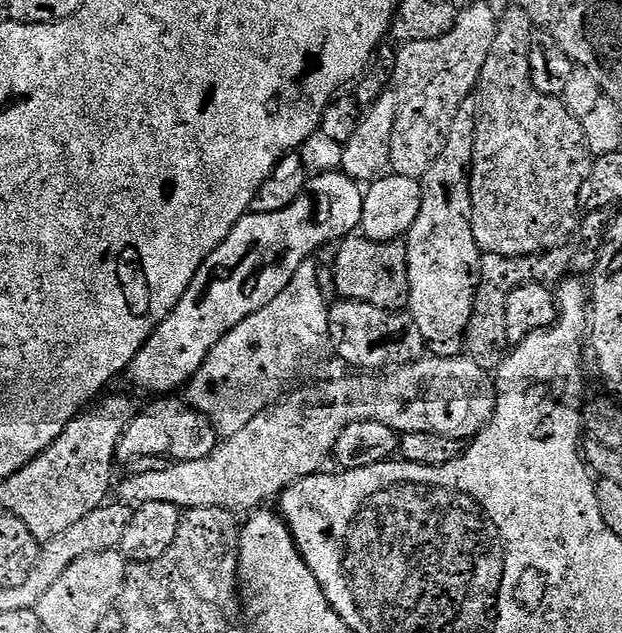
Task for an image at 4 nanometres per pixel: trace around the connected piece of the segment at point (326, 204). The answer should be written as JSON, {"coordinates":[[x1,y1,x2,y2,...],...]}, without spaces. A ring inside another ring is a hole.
{"coordinates":[[338,169,327,171,322,175,313,175,306,182,303,194,279,213,242,215,227,238,201,262,191,285,187,285,179,305,175,305,173,312,154,329,149,340,134,356,133,362,127,368,130,381,145,391,154,391,152,394,157,397,165,397,176,392,173,391,176,387,184,388,209,356,210,349,232,327,251,317,251,313,275,301,275,297,279,297,279,293,287,289,299,265,303,265,303,261,314,254,312,251,316,247,321,247,324,243,336,244,346,236,352,236,360,228,364,197,362,184]]}

